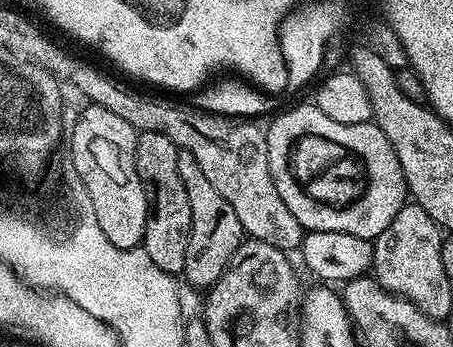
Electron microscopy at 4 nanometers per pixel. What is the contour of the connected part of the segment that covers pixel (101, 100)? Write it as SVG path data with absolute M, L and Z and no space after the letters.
M49 40L39 41L33 53L31 53L32 60L39 64L43 69L49 70L50 74L58 83L64 88L71 88L75 90L81 97L85 98L90 104L99 106L105 106L105 110L113 110L113 114L119 115L121 118L125 118L125 122L129 122L129 126L133 126L136 133L141 132L156 132L157 134L165 134L165 138L169 138L169 142L173 142L180 150L193 154L193 158L197 158L197 166L201 166L201 170L205 173L205 178L209 178L209 183L213 185L216 190L221 193L221 198L225 198L225 202L229 202L229 206L233 206L233 211L237 214L237 222L241 222L244 233L250 239L260 240L261 242L269 242L269 246L277 246L284 250L295 250L298 249L299 244L303 241L305 235L305 229L299 225L297 218L293 218L293 213L290 212L289 206L285 206L285 202L281 202L281 194L277 194L277 186L273 186L273 178L269 174L269 154L267 153L267 133L262 127L258 128L258 123L252 122L250 119L235 119L234 116L219 116L211 112L204 112L196 110L194 107L188 106L188 108L178 108L175 104L166 104L163 100L154 100L151 96L138 96L135 92L126 92L119 84L114 84L113 81L109 80L105 75L101 74L95 67L89 63L73 56L71 53L63 50L55 43Z

